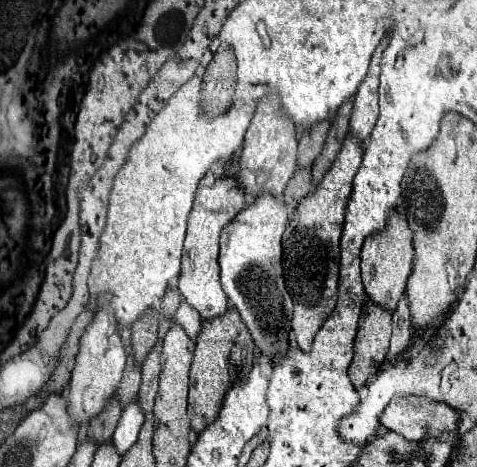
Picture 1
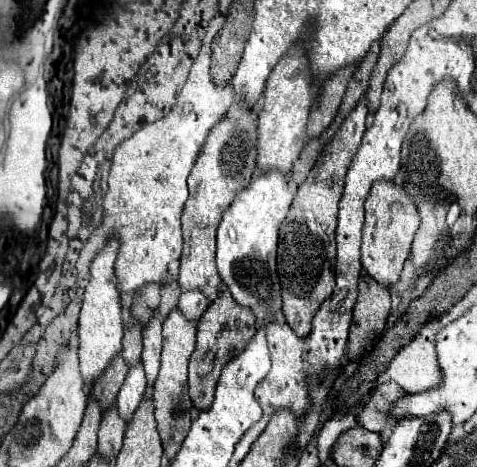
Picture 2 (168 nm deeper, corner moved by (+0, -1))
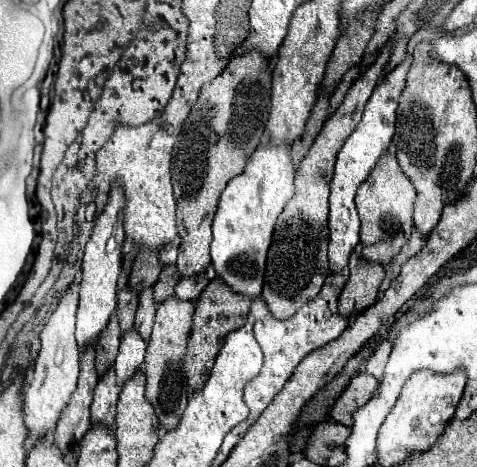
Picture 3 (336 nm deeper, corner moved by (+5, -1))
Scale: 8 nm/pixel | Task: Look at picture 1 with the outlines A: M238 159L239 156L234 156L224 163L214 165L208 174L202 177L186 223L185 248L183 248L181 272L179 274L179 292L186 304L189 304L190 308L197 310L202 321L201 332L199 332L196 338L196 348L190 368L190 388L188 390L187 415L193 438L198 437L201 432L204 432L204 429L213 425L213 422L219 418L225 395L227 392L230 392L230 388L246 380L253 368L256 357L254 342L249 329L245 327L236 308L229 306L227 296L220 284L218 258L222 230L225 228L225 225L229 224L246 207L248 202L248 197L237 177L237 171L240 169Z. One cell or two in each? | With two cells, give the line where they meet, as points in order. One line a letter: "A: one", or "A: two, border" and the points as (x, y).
A: two, border (229, 306), (222, 315), (202, 321)

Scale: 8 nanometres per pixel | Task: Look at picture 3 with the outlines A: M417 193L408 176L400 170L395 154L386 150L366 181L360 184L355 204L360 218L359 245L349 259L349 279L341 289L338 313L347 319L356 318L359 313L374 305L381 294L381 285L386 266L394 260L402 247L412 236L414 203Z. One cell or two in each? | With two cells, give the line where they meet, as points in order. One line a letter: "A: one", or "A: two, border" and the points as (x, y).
A: two, border (359, 243), (361, 254), (368, 260), (382, 266)

